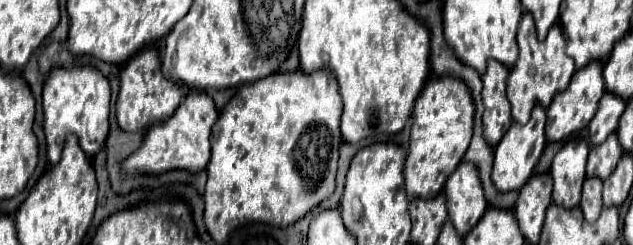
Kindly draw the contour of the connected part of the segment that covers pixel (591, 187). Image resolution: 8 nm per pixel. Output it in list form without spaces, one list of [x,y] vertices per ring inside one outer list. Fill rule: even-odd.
[[[585,178],[583,182],[583,196],[581,196],[581,210],[587,218],[587,222],[595,222],[599,218],[599,212],[603,208],[601,202],[601,180],[599,178]]]

